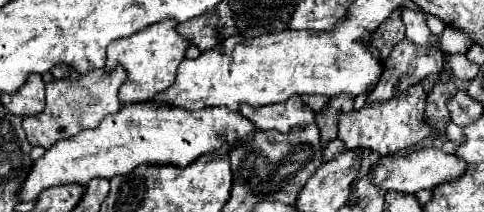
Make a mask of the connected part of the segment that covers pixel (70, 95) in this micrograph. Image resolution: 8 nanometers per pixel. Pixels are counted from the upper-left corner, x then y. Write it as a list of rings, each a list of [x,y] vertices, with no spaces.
[[[95,71],[95,75],[71,75],[61,81],[51,81],[47,85],[47,105],[45,109],[35,117],[23,119],[23,129],[27,133],[27,141],[33,147],[45,147],[49,149],[59,139],[69,139],[77,135],[83,129],[93,129],[99,125],[99,121],[109,115],[117,113],[121,109],[117,91],[123,85],[123,79],[127,77],[125,71],[111,71],[111,75],[103,75],[103,71]]]

